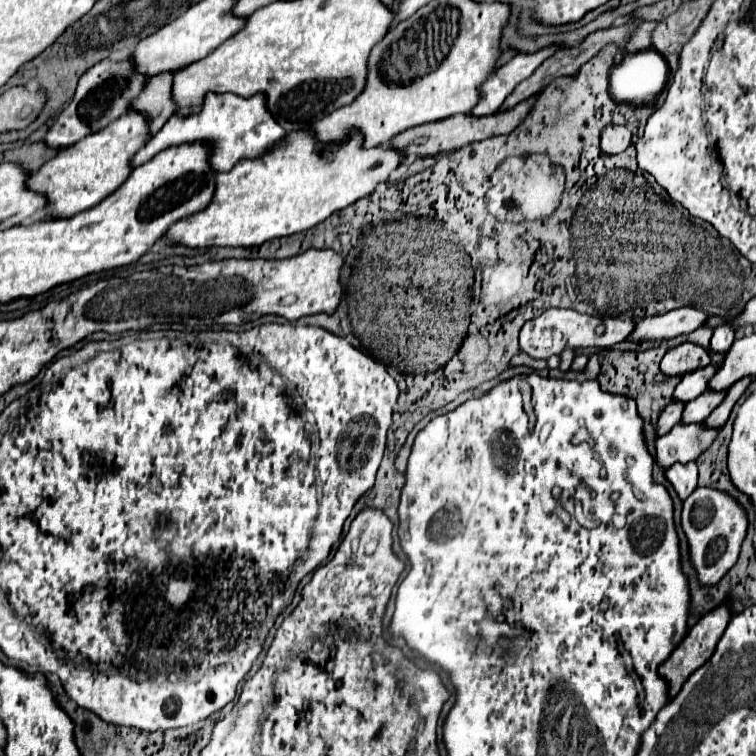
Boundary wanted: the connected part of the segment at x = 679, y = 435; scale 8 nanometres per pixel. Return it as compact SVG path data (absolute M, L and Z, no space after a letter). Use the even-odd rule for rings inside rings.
M704 421L700 423L678 423L670 433L658 437L656 441L656 461L662 467L670 467L676 461L692 461L698 459L700 453L704 453L716 435L720 433L720 427L708 427Z

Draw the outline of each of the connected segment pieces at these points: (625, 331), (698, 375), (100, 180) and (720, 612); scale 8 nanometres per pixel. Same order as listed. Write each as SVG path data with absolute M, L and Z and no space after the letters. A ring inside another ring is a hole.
M546 309L540 317L530 319L520 329L520 349L534 359L548 359L560 355L564 349L576 347L612 347L624 341L634 327L634 319L614 319L614 317L592 317L582 315L574 309Z
M710 363L708 367L700 367L696 371L686 373L676 387L674 399L684 401L684 403L696 399L700 393L704 393L708 389L708 383L714 377L714 373L718 371L718 367L720 367L720 363Z
M132 109L98 133L92 133L76 145L62 149L54 159L46 161L38 169L38 173L34 173L34 181L30 181L30 185L34 185L34 189L42 189L46 197L50 197L52 217L86 211L88 207L98 205L104 197L114 193L114 189L118 189L130 177L130 173L134 171L132 159L148 139L150 117L144 111Z
M722 603L714 611L706 613L684 637L682 645L674 649L670 655L670 661L660 667L662 677L670 681L670 695L678 693L678 689L684 685L684 681L698 669L702 667L714 653L716 643L720 641L728 621L732 617L730 603Z

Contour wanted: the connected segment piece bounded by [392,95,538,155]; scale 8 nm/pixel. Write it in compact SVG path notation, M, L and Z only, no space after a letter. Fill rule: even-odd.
M532 95L530 99L518 103L514 109L506 109L506 111L496 111L492 115L486 115L486 117L474 117L474 115L454 115L454 117L446 117L442 121L434 121L434 123L424 123L424 125L418 125L418 127L412 127L412 129L406 129L404 133L400 133L394 141L392 141L392 147L396 149L402 149L406 155L410 153L418 153L418 155L438 155L438 153L448 153L452 149L460 149L468 143L474 143L474 141L482 141L482 139L488 139L492 135L508 135L512 129L516 129L524 117L530 113L534 101L538 97Z

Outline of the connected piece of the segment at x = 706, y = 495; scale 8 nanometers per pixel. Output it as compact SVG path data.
M696 487L694 493L684 501L682 527L688 537L690 557L700 581L704 585L714 585L738 561L748 529L748 513L730 493L714 487Z

